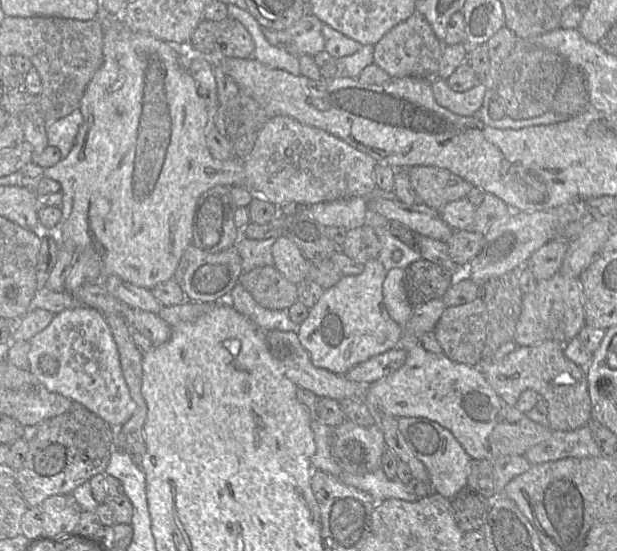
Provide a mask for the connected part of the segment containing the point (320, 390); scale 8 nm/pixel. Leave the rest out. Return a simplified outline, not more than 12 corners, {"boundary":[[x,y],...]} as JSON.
{"boundary":[[268,330],[287,378],[317,397],[367,399],[370,384],[315,367],[295,331]]}

